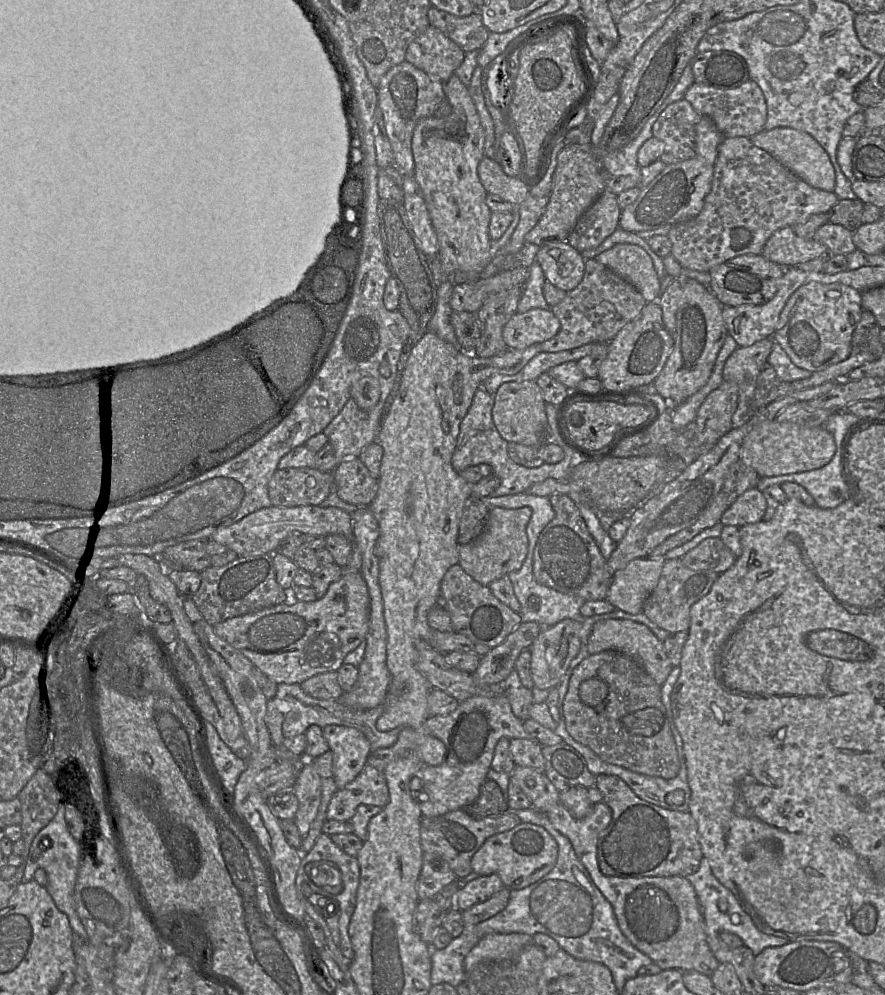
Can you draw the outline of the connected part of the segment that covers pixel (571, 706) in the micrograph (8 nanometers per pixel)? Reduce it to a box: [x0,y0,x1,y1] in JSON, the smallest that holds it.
[562,650,680,779]

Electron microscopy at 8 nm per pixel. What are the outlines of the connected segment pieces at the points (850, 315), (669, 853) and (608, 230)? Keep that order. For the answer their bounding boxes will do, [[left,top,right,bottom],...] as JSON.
[[772,282,862,373],[545,776,720,977],[567,190,621,253]]

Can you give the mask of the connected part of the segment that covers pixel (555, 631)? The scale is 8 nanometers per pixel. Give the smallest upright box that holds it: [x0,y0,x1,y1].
[529,618,581,690]

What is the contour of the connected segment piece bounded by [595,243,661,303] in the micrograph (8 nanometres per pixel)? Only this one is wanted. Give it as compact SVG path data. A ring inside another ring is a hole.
M627 243L616 244L599 254L595 260L631 283L641 293L647 303L658 301L661 295L660 280L651 257L641 247Z

